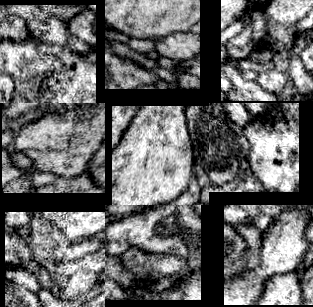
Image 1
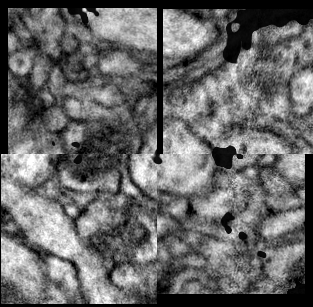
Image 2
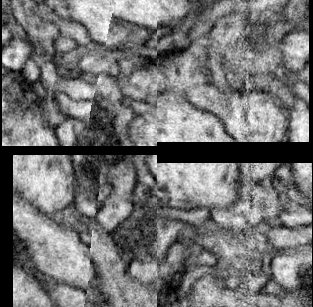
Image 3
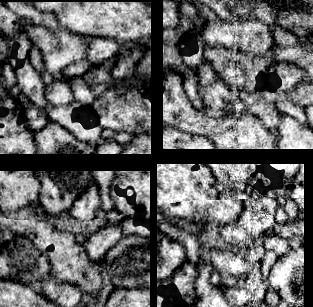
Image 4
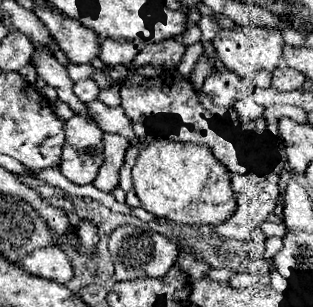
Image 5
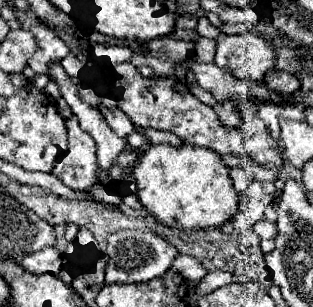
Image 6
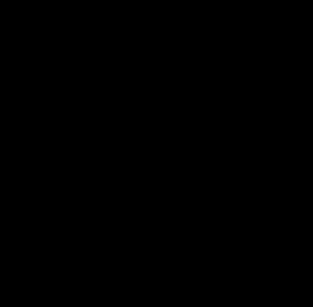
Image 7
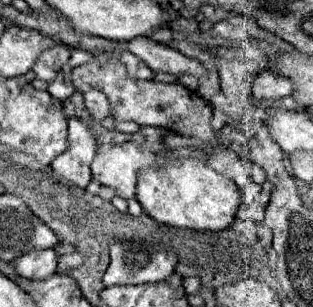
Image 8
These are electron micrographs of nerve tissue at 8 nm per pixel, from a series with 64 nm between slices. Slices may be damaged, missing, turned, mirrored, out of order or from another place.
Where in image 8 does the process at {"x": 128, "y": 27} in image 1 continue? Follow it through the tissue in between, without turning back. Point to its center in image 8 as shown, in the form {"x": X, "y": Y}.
{"x": 87, "y": 9}

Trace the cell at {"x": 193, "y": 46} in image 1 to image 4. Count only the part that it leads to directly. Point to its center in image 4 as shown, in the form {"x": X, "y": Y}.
{"x": 59, "y": 48}

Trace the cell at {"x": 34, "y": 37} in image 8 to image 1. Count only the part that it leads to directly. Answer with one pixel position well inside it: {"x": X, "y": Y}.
{"x": 312, "y": 57}

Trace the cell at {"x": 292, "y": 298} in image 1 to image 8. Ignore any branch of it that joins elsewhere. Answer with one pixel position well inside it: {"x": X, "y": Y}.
{"x": 40, "y": 265}

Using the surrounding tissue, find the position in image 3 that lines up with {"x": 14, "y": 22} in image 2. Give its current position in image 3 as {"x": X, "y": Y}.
{"x": 7, "y": 18}

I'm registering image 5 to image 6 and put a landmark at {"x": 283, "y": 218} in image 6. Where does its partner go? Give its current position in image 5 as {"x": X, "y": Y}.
{"x": 287, "y": 215}

